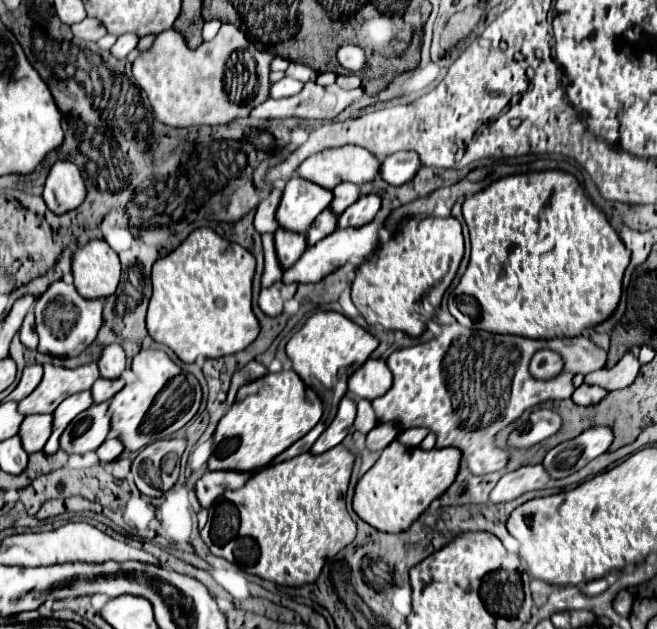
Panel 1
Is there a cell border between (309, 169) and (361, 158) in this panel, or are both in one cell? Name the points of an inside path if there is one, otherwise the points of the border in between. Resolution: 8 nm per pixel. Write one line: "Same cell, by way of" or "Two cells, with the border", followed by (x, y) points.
Same cell, by way of (335, 167)

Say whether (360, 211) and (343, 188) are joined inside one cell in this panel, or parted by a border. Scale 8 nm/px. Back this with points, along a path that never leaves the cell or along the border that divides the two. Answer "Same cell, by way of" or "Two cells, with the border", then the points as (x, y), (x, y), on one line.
Two cells, with the border (339, 216), (350, 205), (356, 203), (363, 192)

